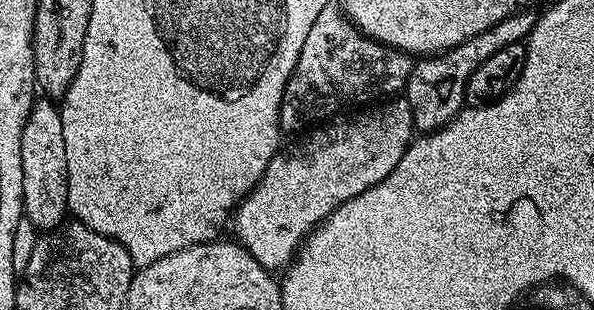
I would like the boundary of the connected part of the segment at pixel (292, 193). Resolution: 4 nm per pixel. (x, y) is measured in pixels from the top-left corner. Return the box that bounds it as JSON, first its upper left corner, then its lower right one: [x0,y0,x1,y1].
[232,98,416,270]

